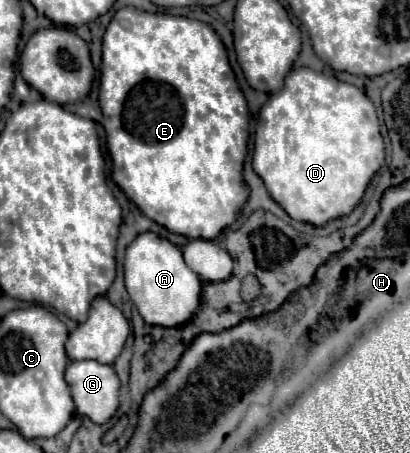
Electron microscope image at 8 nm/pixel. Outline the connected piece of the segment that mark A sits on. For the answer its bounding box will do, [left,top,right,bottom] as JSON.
[124,232,202,328]

